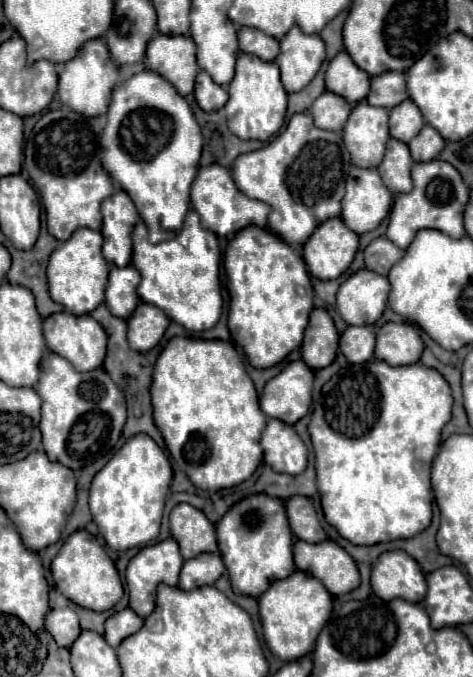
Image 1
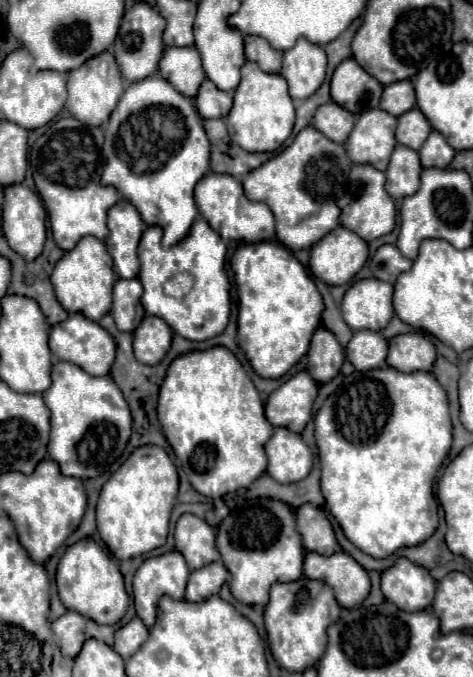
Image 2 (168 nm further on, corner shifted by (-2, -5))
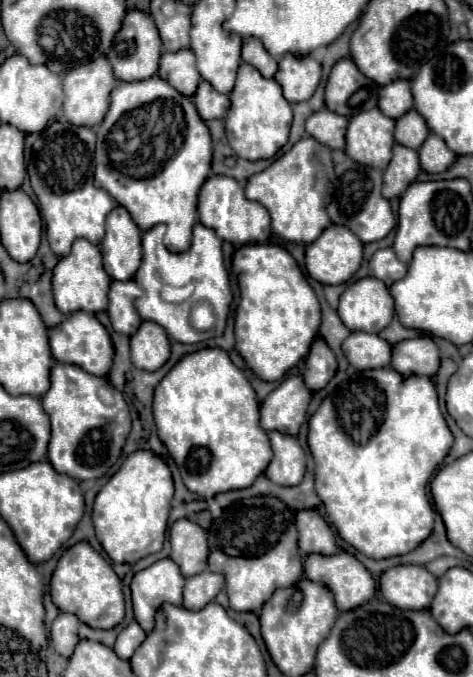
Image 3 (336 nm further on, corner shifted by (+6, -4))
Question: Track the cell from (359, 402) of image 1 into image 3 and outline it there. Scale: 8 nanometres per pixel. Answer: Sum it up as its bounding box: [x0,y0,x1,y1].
[308,368,452,560]

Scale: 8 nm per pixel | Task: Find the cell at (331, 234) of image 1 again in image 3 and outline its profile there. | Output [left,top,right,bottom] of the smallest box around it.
[306,226,362,284]

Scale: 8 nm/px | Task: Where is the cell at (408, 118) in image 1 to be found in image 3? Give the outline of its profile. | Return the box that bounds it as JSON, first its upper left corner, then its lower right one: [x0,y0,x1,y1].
[394,110,430,148]

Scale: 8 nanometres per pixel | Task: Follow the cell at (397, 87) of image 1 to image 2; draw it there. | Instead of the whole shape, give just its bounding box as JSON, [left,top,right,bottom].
[380,81,416,117]

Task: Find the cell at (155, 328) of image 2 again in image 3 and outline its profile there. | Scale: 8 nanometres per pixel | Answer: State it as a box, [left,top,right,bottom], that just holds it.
[130,322,170,372]

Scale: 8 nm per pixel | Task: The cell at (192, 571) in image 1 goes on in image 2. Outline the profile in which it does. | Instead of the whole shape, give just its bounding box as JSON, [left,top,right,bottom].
[186,561,228,603]

